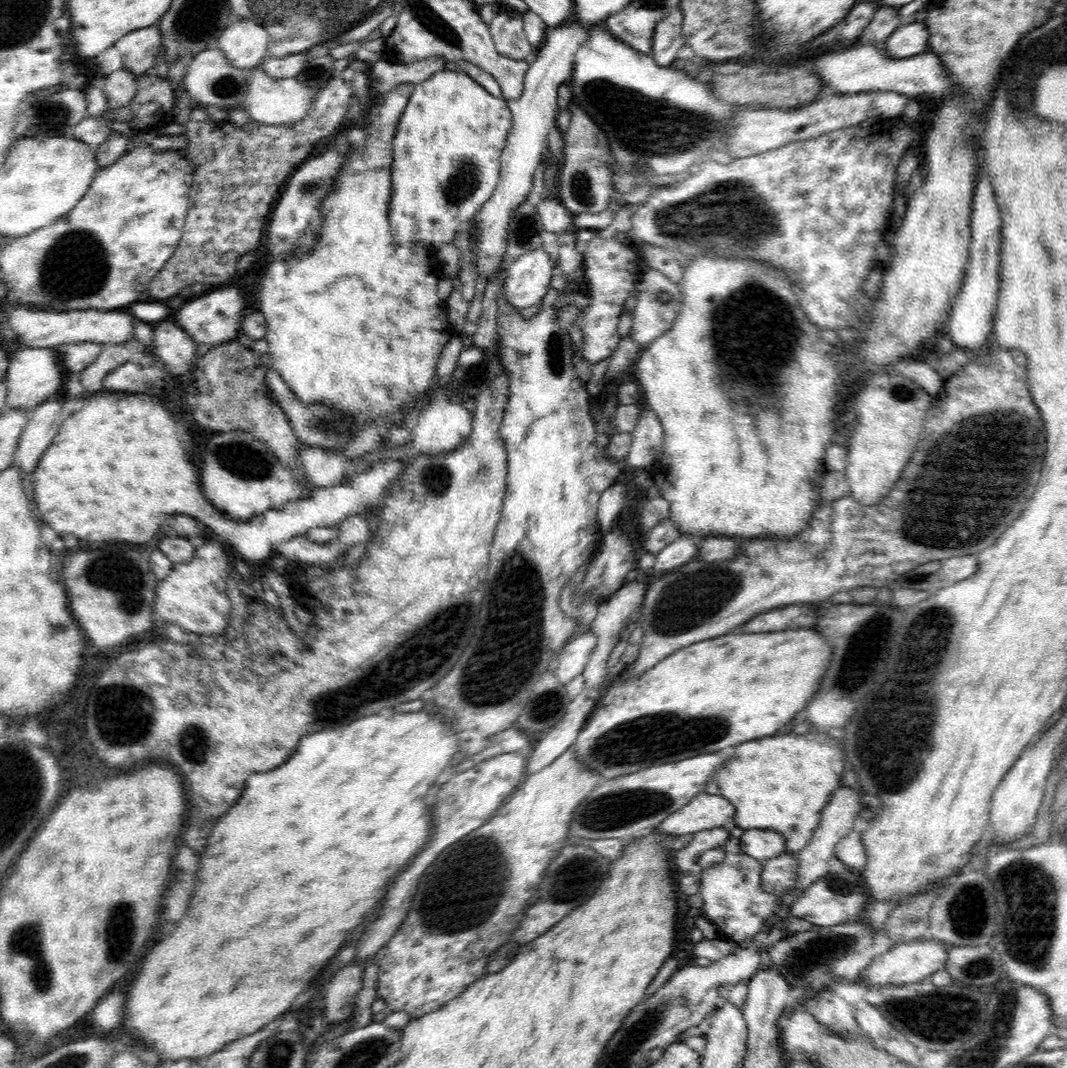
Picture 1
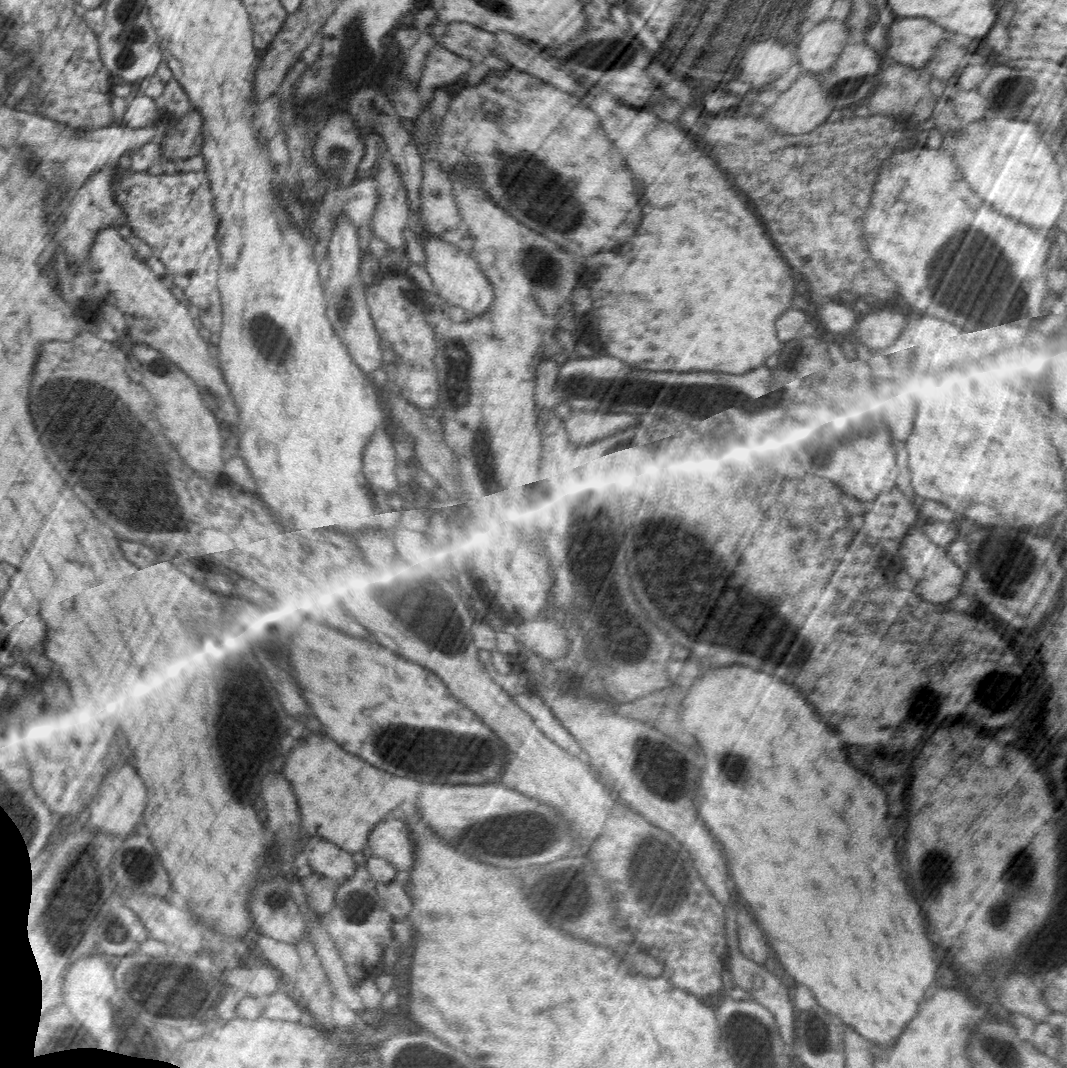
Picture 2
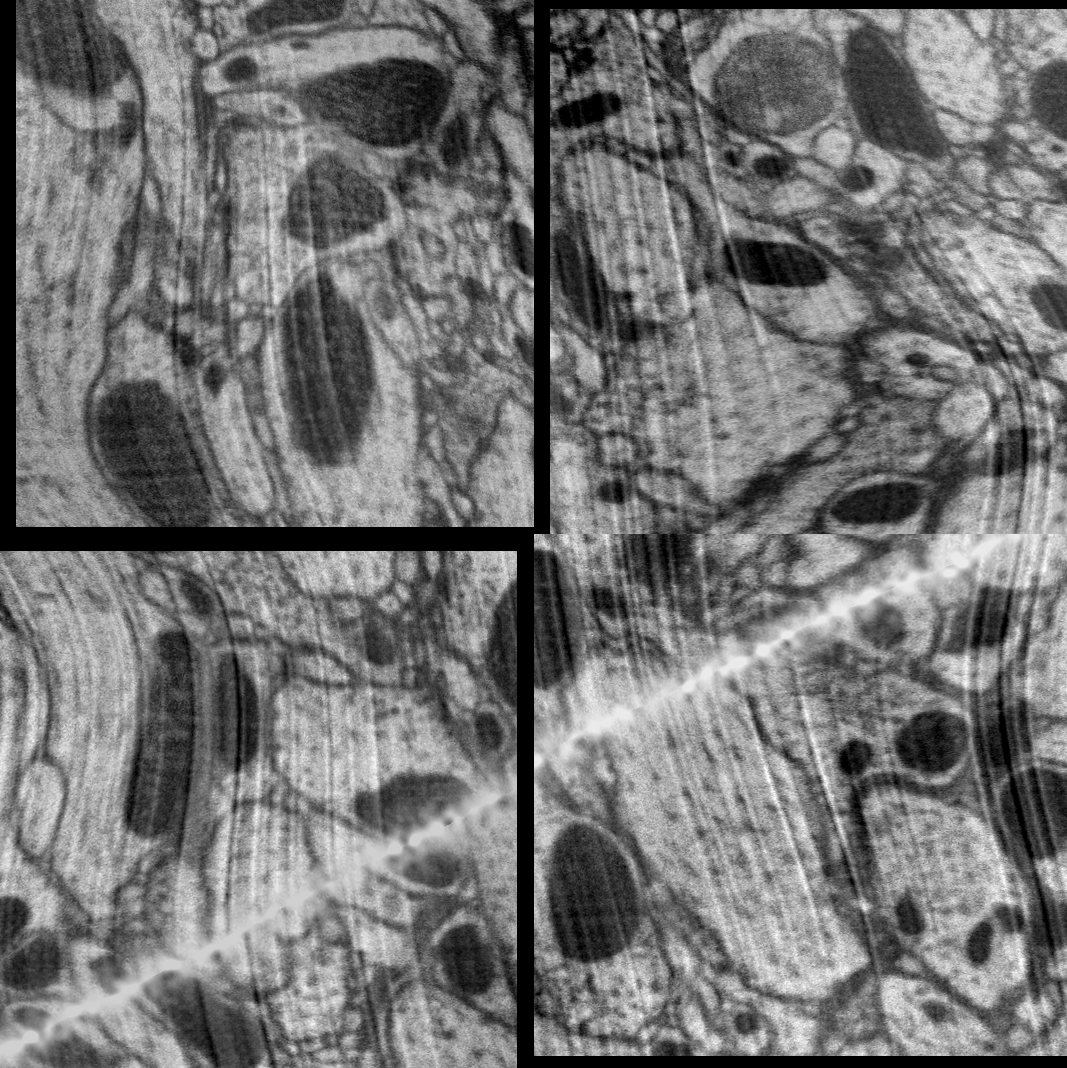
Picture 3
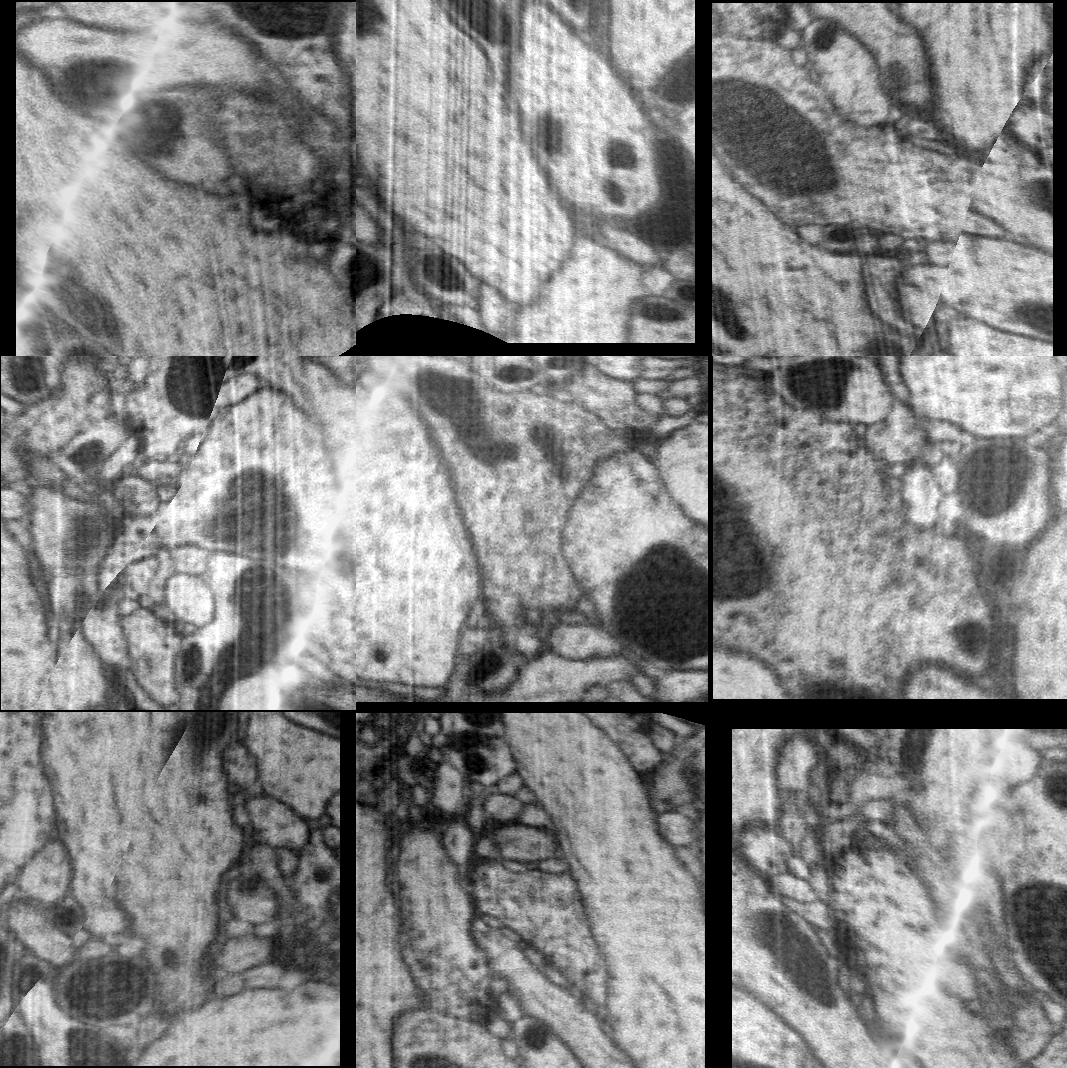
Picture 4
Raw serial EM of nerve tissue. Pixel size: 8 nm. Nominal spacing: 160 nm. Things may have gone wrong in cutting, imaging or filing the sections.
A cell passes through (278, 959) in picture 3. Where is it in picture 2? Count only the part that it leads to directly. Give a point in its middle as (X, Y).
(322, 892)

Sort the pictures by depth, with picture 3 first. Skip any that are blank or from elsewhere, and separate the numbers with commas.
3, 1, 2, 4

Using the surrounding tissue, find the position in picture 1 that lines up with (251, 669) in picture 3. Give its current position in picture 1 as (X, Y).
(849, 635)

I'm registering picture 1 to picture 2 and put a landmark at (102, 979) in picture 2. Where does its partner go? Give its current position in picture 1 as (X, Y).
(1001, 1011)

